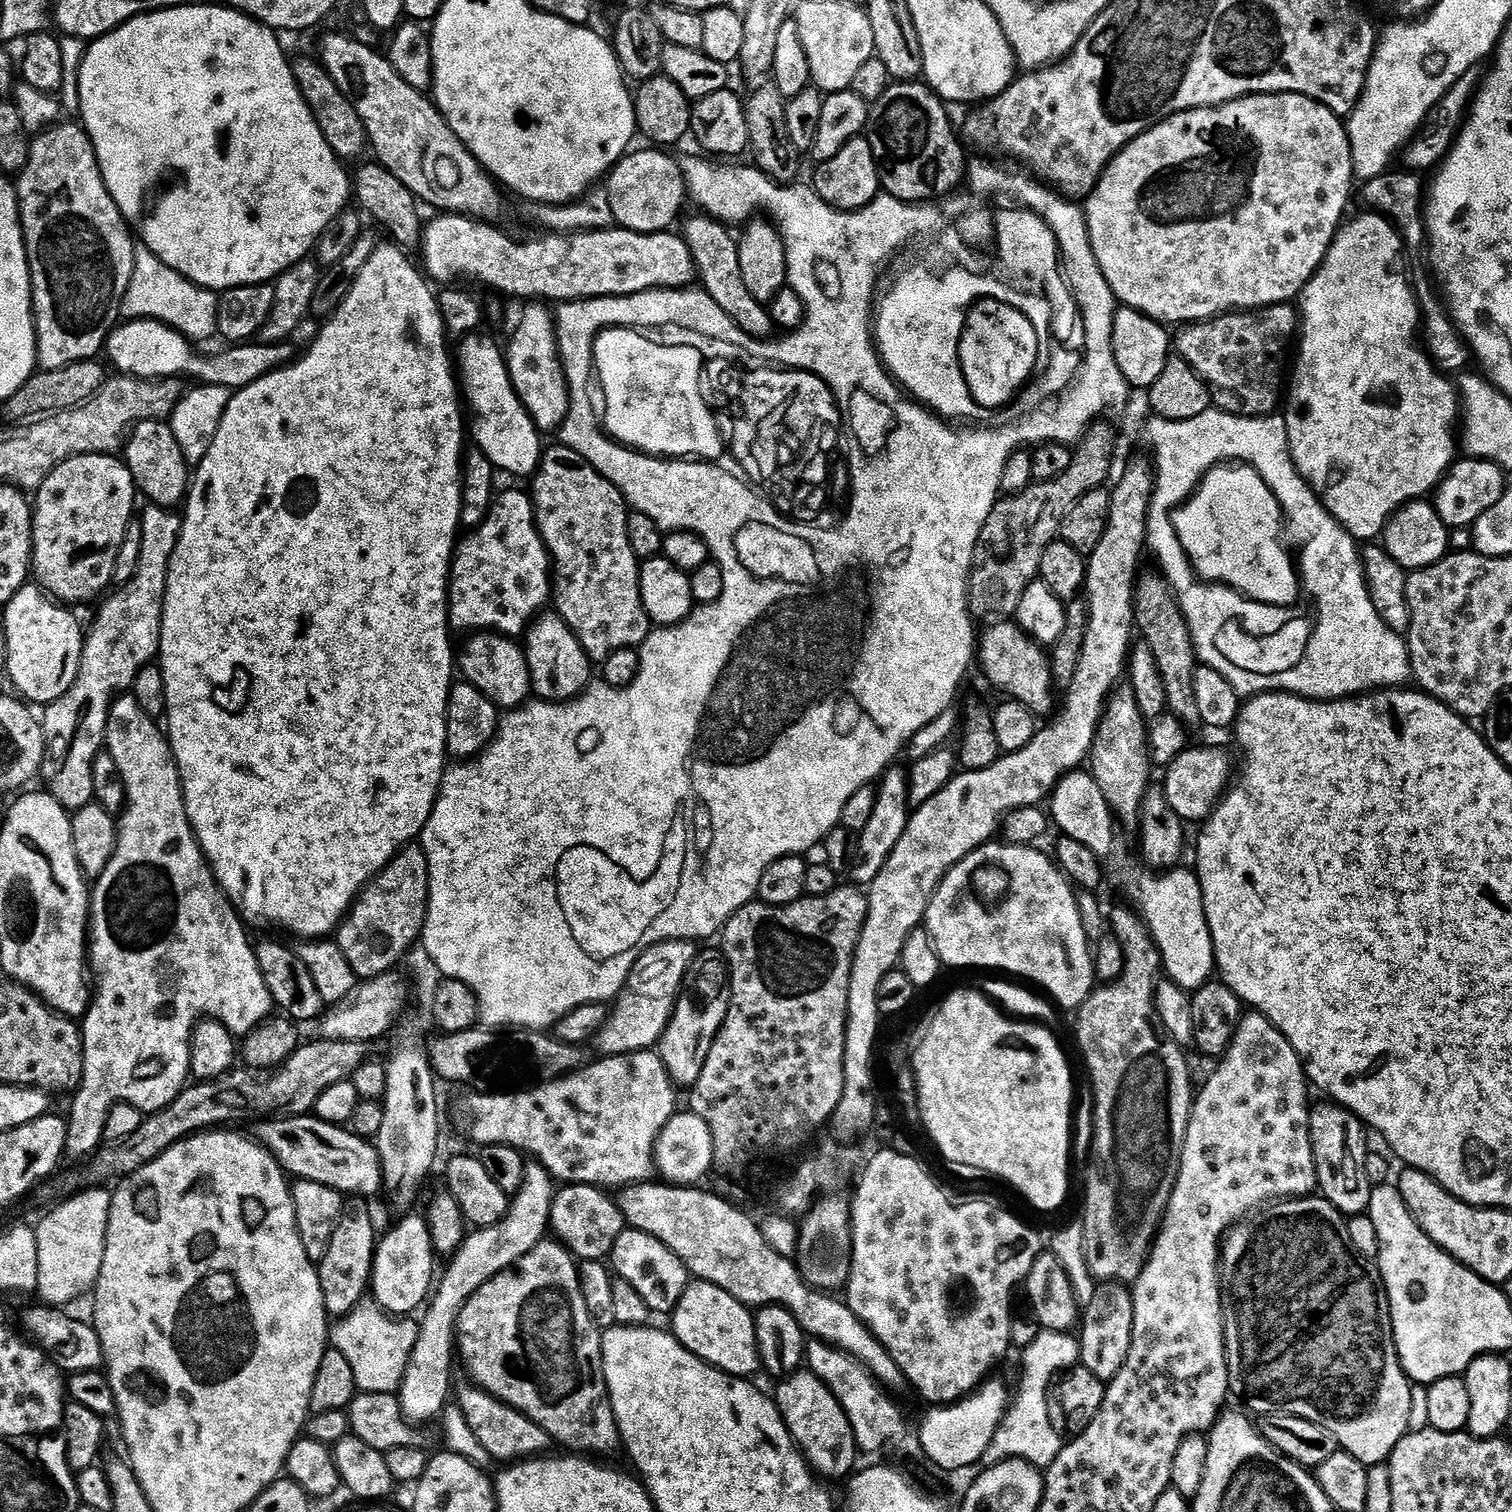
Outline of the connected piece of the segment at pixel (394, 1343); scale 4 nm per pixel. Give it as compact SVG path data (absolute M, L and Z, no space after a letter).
M362 1302L359 1306L349 1312L346 1316L341 1316L331 1325L330 1344L335 1351L341 1352L346 1358L346 1362L352 1371L351 1379L356 1380L356 1384L361 1393L363 1392L390 1392L395 1393L404 1381L404 1375L411 1362L412 1351L416 1346L416 1333L418 1331L417 1321L412 1318L397 1318L375 1303Z

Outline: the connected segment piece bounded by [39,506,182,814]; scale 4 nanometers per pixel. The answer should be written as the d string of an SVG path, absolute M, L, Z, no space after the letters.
M148 506L144 517L139 517L142 550L138 554L136 573L128 584L115 589L117 592L101 606L92 629L87 629L74 686L43 709L45 758L39 775L44 776L43 787L70 814L93 803L94 762L106 744L112 701L118 694L131 689L139 672L160 655L166 582L182 523L176 514L170 508Z

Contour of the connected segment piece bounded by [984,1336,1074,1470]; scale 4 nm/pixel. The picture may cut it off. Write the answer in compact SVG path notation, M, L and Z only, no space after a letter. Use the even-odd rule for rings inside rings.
M1036 1336L1028 1344L1024 1352L1024 1377L1020 1380L1020 1389L1014 1392L1014 1399L1004 1414L1004 1420L998 1426L990 1446L986 1450L984 1460L989 1465L1000 1464L1004 1460L1028 1460L1044 1470L1058 1458L1062 1447L1062 1439L1052 1425L1052 1416L1048 1413L1048 1387L1057 1379L1051 1368L1052 1360L1068 1360L1074 1356L1074 1348L1064 1338L1048 1338L1043 1340Z

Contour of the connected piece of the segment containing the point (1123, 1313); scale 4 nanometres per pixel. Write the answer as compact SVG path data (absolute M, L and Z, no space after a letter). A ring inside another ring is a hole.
M1108 1284L1095 1289L1095 1295L1087 1301L1082 1312L1082 1328L1078 1358L1082 1366L1102 1381L1116 1377L1118 1370L1126 1362L1126 1354L1130 1354L1130 1342L1134 1330L1134 1306L1132 1293L1120 1284ZM1088 1304L1088 1308L1087 1308Z

